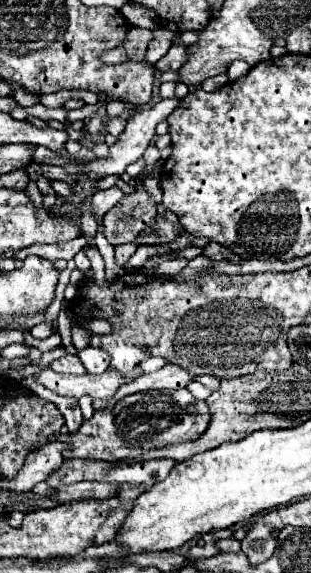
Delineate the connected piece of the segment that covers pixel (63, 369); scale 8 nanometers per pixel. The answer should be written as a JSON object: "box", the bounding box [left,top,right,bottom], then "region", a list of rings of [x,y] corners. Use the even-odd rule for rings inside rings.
{"box":[50,355,86,374],"region":[[[64,355],[64,357],[60,357],[60,359],[56,359],[56,361],[52,361],[52,365],[50,365],[56,373],[70,373],[70,374],[84,374],[86,373],[86,369],[84,369],[84,365],[82,365],[82,361],[78,359],[78,357],[74,357],[74,355]]]}

